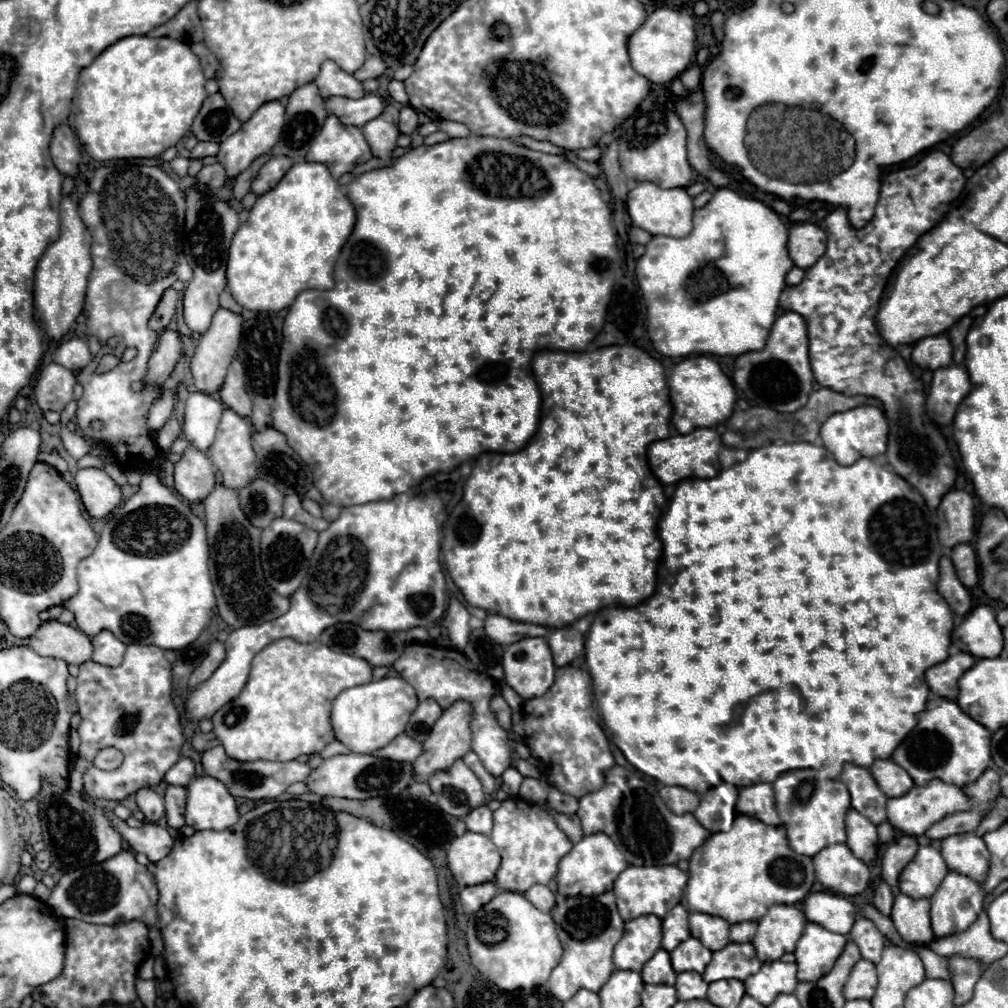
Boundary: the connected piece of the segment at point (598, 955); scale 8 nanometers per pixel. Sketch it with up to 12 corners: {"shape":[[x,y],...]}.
{"shape":[[614,893],[562,897],[564,955],[548,979],[568,1001],[600,991],[624,931]]}

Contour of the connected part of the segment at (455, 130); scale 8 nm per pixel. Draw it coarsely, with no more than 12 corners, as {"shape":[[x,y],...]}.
{"shape":[[438,121],[440,129],[450,137],[468,137],[464,123]]}

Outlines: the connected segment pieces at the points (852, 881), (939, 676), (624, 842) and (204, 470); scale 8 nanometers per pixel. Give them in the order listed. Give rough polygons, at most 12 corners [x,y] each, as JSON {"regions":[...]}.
{"regions":[[[848,845],[814,855],[816,879],[840,895],[860,895],[870,869]],[[956,653],[926,671],[938,697],[956,701],[956,683],[976,659]],[[620,765],[580,799],[584,835],[630,865],[690,859],[710,835]],[[186,449],[174,469],[174,487],[200,503],[216,485],[206,453]]]}

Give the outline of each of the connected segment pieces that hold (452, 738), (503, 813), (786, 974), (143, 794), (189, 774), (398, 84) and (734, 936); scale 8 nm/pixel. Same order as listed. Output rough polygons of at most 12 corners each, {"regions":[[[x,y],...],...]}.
{"regions":[[[458,699],[434,723],[414,761],[418,781],[464,757],[472,703]],[[506,799],[490,839],[498,887],[554,879],[572,843],[540,807]],[[764,963],[744,985],[766,1005],[780,993],[794,993],[796,965]],[[140,789],[136,803],[148,823],[164,815],[164,799],[154,789]],[[188,757],[166,773],[168,785],[186,787],[196,775],[194,761]],[[392,79],[390,97],[402,105],[408,103],[402,81]],[[756,923],[730,927],[730,943],[748,943],[756,933]]]}

